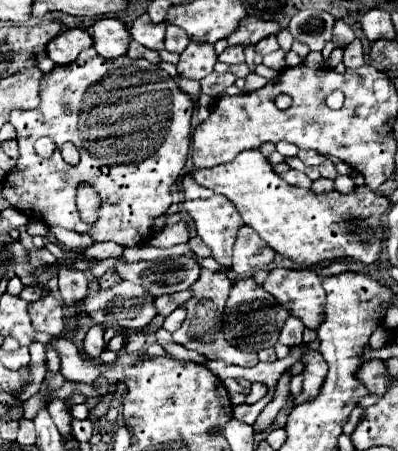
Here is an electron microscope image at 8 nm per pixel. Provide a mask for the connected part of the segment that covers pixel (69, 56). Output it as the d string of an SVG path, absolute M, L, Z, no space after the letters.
M70 28L70 30L64 30L62 34L58 34L56 38L52 38L48 42L46 52L54 64L70 64L76 60L76 56L84 48L90 48L90 46L92 46L92 38L86 30Z

